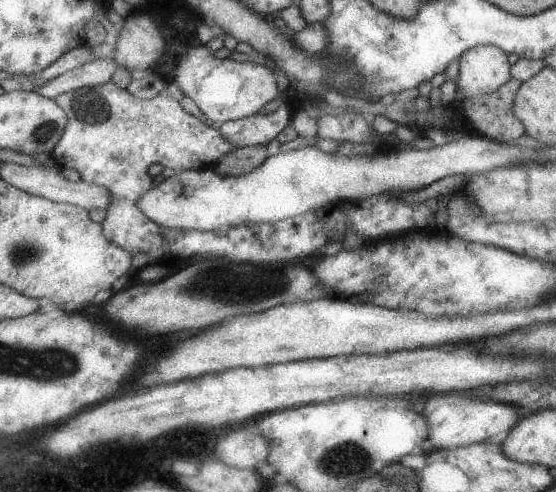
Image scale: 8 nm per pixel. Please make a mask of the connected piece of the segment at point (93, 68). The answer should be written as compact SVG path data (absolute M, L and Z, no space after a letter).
M93 58L80 67L49 79L34 91L41 93L46 98L54 98L63 92L107 83L116 69L117 65L113 59Z

